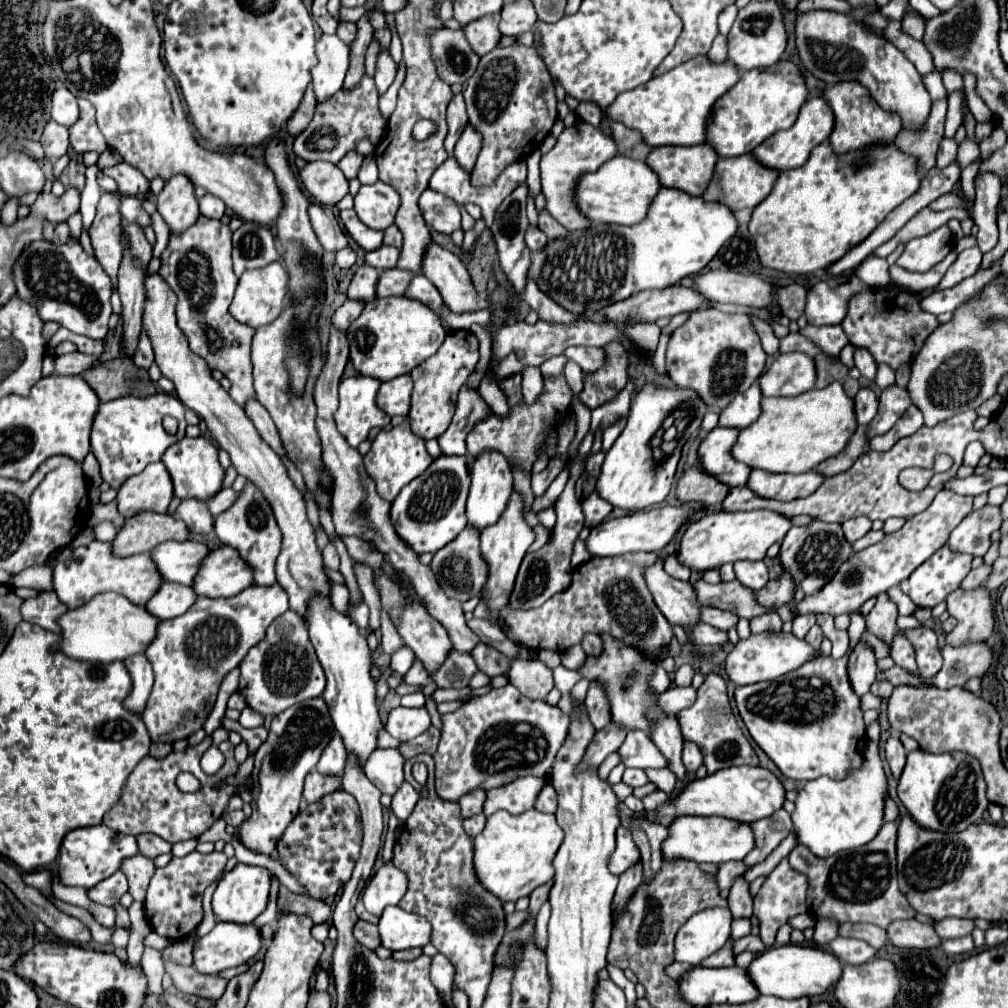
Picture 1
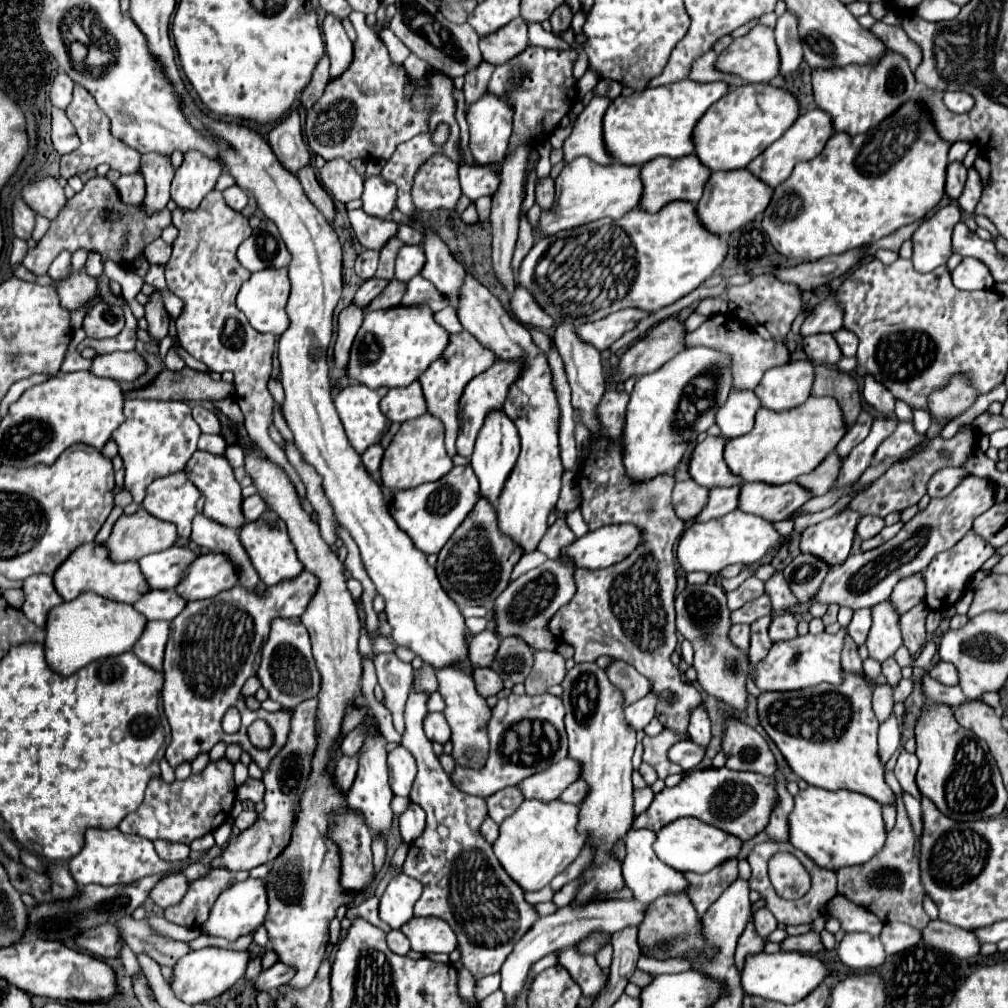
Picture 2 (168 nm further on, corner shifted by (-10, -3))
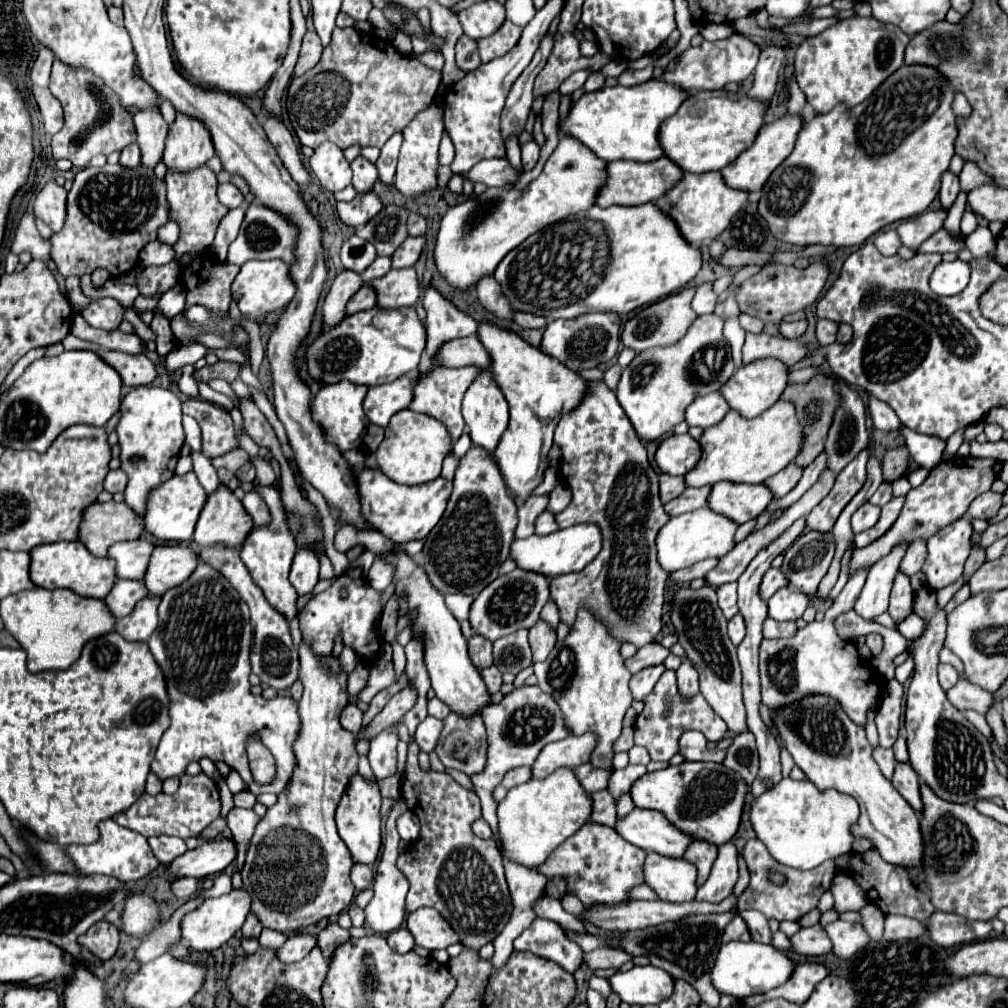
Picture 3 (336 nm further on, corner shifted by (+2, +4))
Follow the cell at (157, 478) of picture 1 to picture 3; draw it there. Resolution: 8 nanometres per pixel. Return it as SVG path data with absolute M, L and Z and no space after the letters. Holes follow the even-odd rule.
M193 472L185 476L173 476L159 486L155 486L145 504L145 530L153 534L159 540L191 540L193 528L199 518L199 510L203 508L203 502L207 500L207 492L199 486Z

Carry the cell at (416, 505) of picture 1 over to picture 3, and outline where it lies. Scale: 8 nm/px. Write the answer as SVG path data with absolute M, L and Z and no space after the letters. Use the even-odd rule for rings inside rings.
M361 470L355 478L359 482L359 492L363 494L363 512L367 514L367 522L397 544L423 540L443 516L453 490L453 482L443 476L417 486L397 484L379 470Z

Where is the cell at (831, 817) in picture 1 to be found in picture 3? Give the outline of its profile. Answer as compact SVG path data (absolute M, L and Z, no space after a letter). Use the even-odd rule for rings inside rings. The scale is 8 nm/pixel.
M783 778L775 788L757 798L751 808L751 824L757 838L777 862L799 870L811 870L827 860L849 854L857 820L859 806L855 798L831 788L821 792L813 782L793 778Z

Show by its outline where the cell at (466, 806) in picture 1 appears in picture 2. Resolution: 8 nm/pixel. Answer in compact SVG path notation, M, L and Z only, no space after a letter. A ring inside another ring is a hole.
M519 787L503 789L491 797L487 797L487 807L489 807L489 817L495 823L501 823L505 817L515 813L519 805L523 803L523 793L519 793Z

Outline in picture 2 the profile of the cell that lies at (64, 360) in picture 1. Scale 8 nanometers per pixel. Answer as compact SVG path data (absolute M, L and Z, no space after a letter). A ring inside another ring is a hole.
M113 351L107 355L97 355L93 359L91 371L99 377L111 377L117 381L135 381L147 373L147 363L137 351Z

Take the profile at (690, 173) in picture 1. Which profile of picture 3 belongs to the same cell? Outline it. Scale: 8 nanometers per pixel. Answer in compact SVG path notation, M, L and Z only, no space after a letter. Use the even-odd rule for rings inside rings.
M667 156L651 162L609 162L609 178L597 198L597 204L599 206L611 206L611 204L639 206L639 204L655 202L661 196L665 196L673 186L677 186L681 178L683 178L683 170Z

